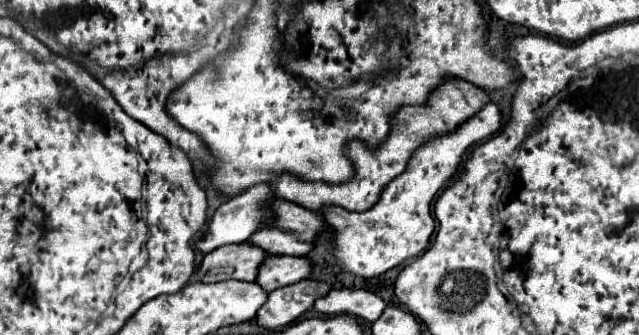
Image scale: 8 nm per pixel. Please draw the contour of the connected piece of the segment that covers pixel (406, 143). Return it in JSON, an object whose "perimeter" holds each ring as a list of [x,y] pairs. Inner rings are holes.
{"perimeter":[[[450,79],[444,85],[440,85],[428,99],[428,105],[422,107],[402,107],[394,117],[394,127],[388,137],[388,141],[380,147],[380,151],[368,151],[364,143],[354,141],[348,145],[346,155],[356,165],[356,177],[350,183],[342,185],[328,185],[328,183],[310,183],[310,181],[298,181],[292,175],[280,175],[270,185],[276,197],[298,203],[306,209],[322,209],[326,205],[338,205],[346,211],[364,211],[374,207],[378,203],[384,187],[402,175],[402,171],[408,167],[410,157],[418,147],[428,143],[430,139],[442,137],[446,133],[456,131],[466,119],[470,119],[474,113],[478,113],[486,103],[490,103],[490,97],[474,87],[472,83]]]}

